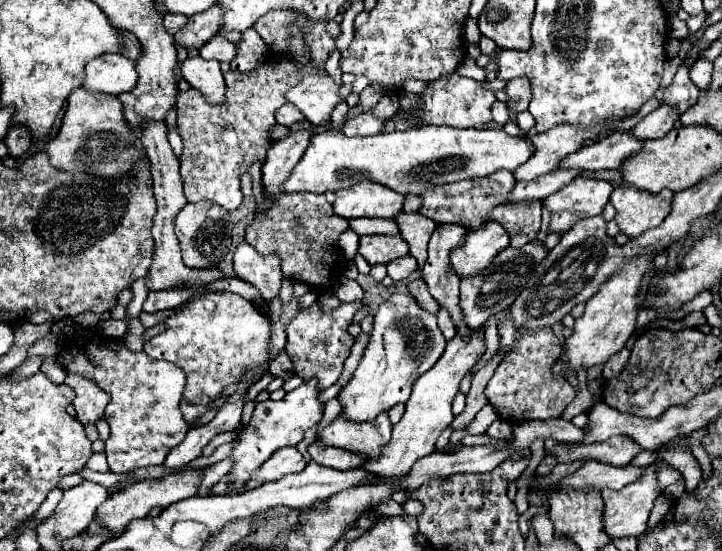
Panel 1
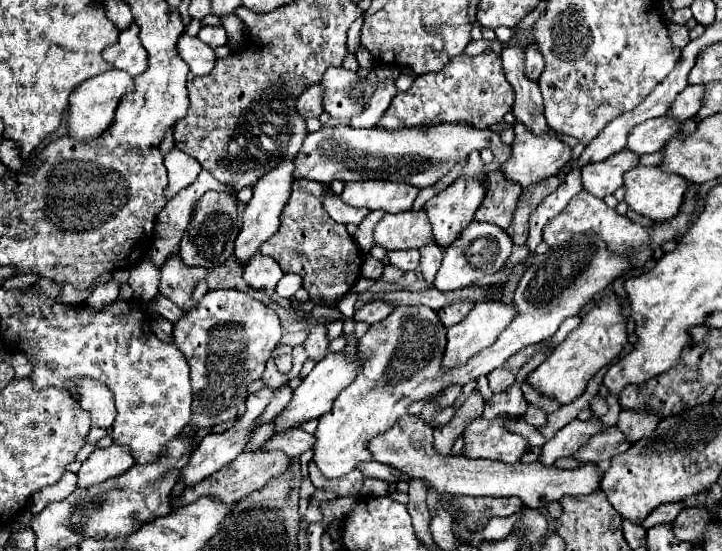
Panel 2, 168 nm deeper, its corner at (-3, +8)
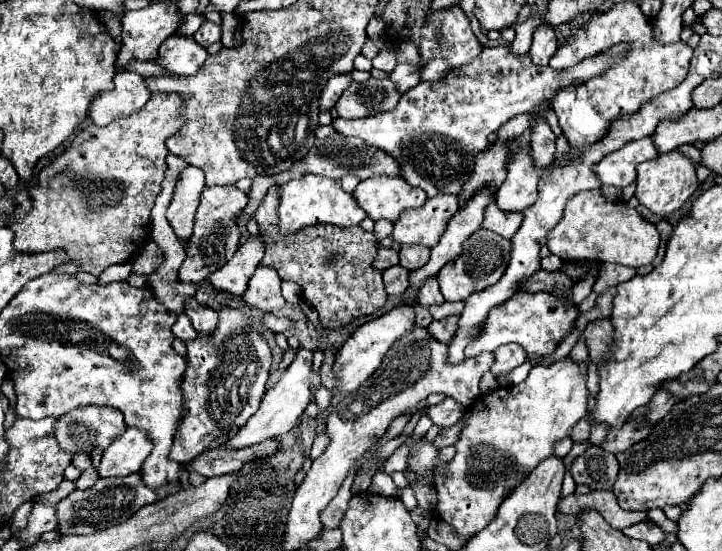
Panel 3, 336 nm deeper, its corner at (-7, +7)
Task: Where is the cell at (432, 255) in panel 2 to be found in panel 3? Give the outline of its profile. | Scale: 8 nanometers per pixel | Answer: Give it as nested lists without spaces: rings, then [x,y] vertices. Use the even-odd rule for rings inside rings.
[[[436,278],[428,280],[428,282],[422,286],[422,290],[420,290],[420,304],[422,304],[422,306],[434,306],[434,304],[442,304],[442,302],[444,302],[444,298],[442,298],[442,294],[440,294],[440,290],[438,290]]]

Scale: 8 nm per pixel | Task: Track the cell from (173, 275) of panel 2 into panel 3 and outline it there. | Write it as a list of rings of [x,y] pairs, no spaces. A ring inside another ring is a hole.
[[[188,298],[186,300],[186,310],[184,314],[188,314],[188,318],[192,320],[192,326],[196,328],[198,334],[212,334],[216,330],[216,324],[218,324],[218,314],[206,306],[200,306],[194,298]]]

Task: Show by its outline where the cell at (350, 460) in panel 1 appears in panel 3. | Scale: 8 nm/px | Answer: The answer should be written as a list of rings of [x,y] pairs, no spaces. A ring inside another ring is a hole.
[[[268,438],[268,440],[254,444],[254,446],[244,446],[244,448],[218,446],[218,448],[206,450],[204,454],[200,454],[200,458],[194,458],[184,468],[188,472],[198,472],[204,478],[212,478],[212,476],[236,472],[246,462],[252,462],[256,458],[266,458],[272,452],[276,452],[276,440],[274,438]]]

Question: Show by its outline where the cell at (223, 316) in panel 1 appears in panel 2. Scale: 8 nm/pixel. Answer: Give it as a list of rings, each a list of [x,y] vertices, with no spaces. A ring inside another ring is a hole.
[[[216,289],[216,291],[208,291],[200,299],[196,309],[184,313],[184,317],[174,323],[170,337],[172,337],[172,343],[186,355],[188,365],[190,365],[192,397],[194,397],[192,421],[182,431],[184,435],[190,435],[198,429],[236,419],[236,405],[244,397],[246,387],[252,381],[260,379],[270,353],[276,349],[276,345],[282,339],[282,325],[280,325],[280,319],[274,309],[270,309],[262,301],[250,297],[248,293],[236,291],[236,289]]]

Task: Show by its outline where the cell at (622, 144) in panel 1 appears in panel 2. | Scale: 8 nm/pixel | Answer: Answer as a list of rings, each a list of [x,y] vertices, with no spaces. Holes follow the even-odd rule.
[[[656,117],[652,121],[644,121],[636,125],[634,131],[628,135],[628,143],[624,149],[636,155],[656,153],[666,145],[666,141],[672,139],[672,135],[680,131],[682,131],[682,123],[670,117]]]

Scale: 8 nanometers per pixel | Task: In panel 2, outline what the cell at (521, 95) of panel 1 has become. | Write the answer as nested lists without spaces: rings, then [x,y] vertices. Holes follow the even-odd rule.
[[[526,49],[526,77],[530,81],[538,81],[542,69],[544,69],[544,59],[540,57],[540,53],[536,53],[536,49]]]

